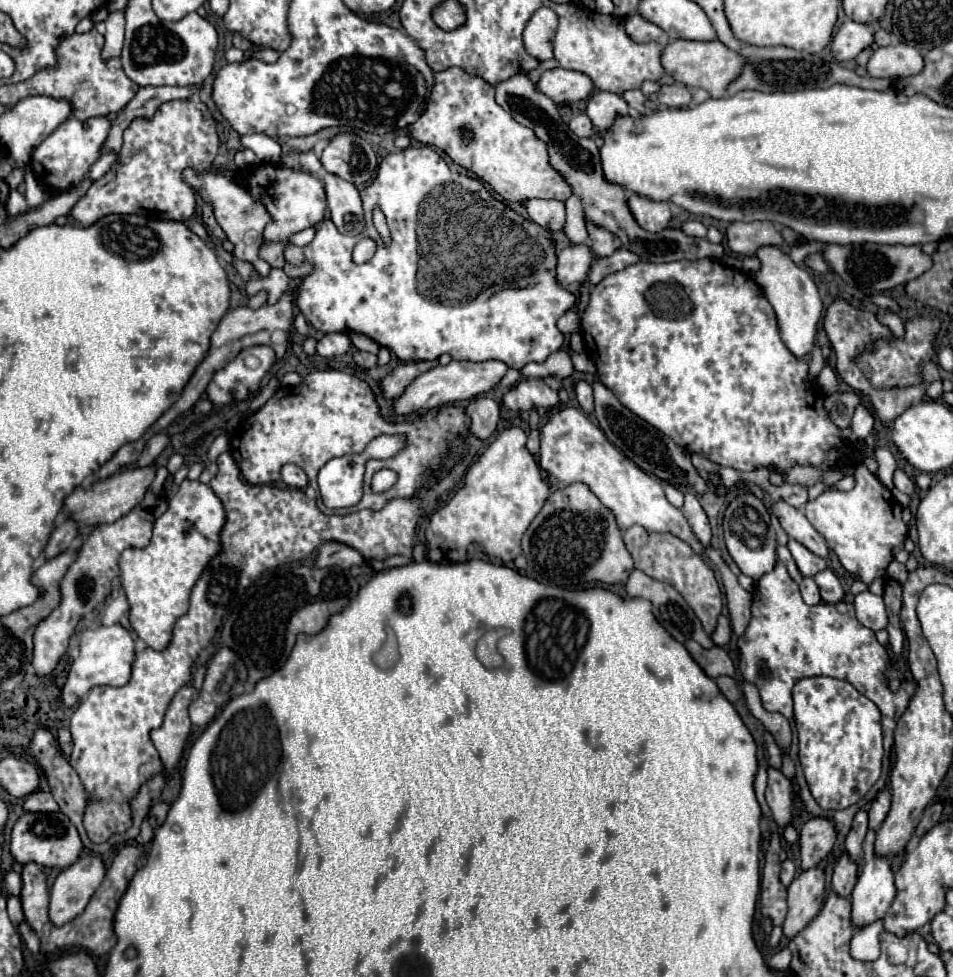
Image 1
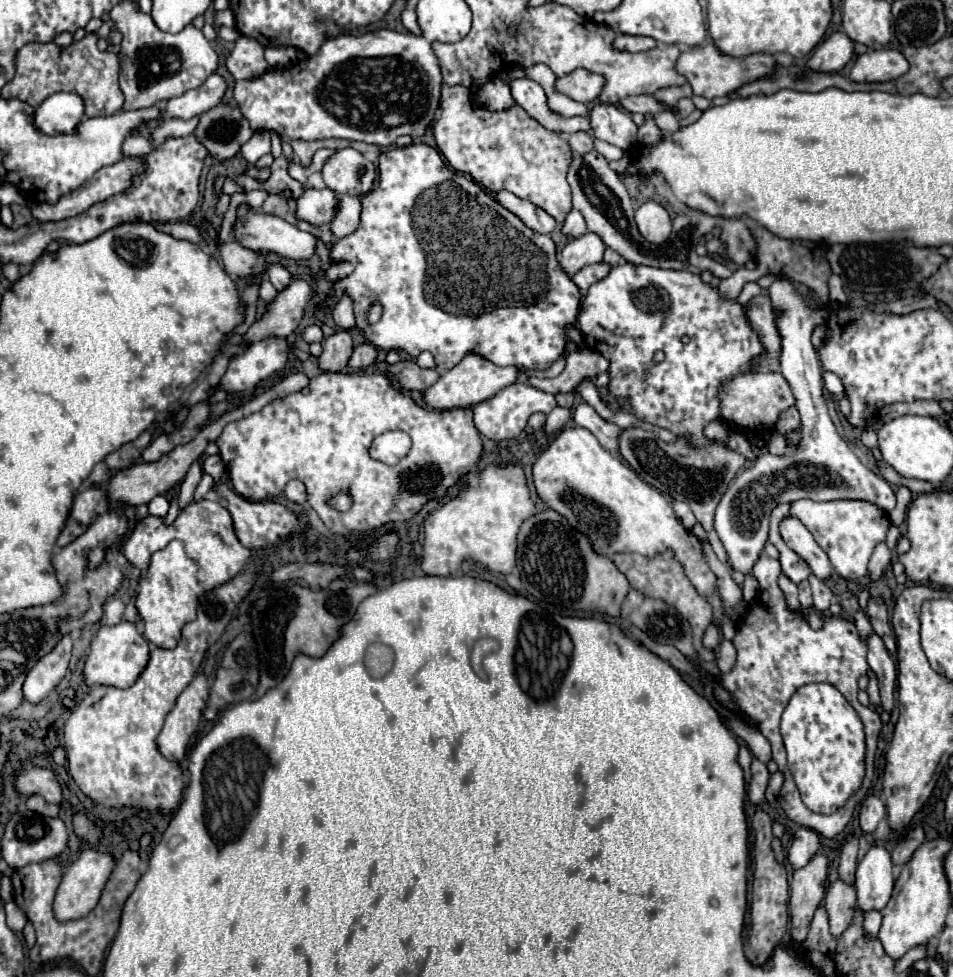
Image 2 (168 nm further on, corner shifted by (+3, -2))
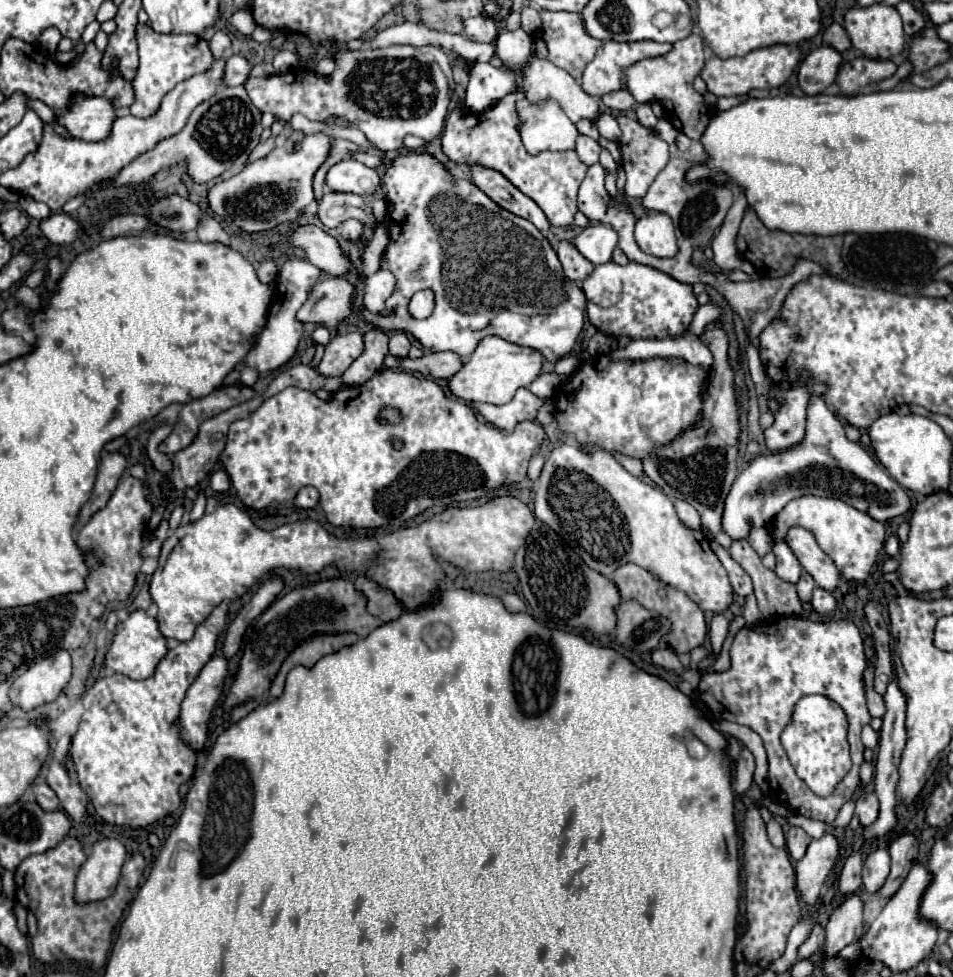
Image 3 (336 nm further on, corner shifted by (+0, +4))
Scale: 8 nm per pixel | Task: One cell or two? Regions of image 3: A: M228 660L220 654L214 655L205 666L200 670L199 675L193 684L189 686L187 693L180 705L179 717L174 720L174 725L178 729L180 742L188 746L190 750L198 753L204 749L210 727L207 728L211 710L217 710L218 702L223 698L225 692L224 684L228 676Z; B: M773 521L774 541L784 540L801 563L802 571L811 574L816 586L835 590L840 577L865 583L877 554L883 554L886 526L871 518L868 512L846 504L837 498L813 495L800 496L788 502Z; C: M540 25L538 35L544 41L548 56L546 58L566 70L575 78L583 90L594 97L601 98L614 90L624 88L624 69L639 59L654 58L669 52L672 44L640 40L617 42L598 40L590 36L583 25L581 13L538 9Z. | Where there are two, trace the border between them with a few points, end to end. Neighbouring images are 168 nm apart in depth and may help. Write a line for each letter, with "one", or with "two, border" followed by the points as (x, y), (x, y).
A: one
B: two, border (784, 539), (786, 532), (794, 524), (805, 527), (841, 575)
C: two, border (604, 42), (596, 50), (592, 60), (582, 71), (579, 81)

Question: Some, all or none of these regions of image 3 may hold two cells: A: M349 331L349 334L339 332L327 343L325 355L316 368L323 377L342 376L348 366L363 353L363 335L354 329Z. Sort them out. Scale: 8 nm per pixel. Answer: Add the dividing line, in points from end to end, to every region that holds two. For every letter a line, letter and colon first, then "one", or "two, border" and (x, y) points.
A: one

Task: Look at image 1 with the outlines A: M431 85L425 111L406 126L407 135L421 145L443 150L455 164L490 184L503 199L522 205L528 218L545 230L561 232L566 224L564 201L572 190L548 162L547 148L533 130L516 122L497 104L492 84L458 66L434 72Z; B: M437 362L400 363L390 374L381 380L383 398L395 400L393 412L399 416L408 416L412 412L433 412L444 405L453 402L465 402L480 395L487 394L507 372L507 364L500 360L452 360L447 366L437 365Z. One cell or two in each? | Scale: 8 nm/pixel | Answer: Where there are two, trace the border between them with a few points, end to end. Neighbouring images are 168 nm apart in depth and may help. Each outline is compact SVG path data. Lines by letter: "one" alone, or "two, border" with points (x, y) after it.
A: two, border (563, 201), (556, 198), (532, 198), (522, 205)
B: two, border (434, 366), (423, 371), (397, 397), (393, 398)

